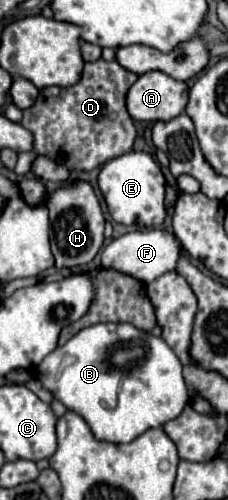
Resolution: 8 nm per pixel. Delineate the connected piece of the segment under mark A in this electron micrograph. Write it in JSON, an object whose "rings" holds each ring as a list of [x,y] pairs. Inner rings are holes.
{"rings":[[[148,71],[130,87],[126,109],[136,121],[170,121],[184,111],[186,101],[186,83],[174,81],[162,71]]]}

